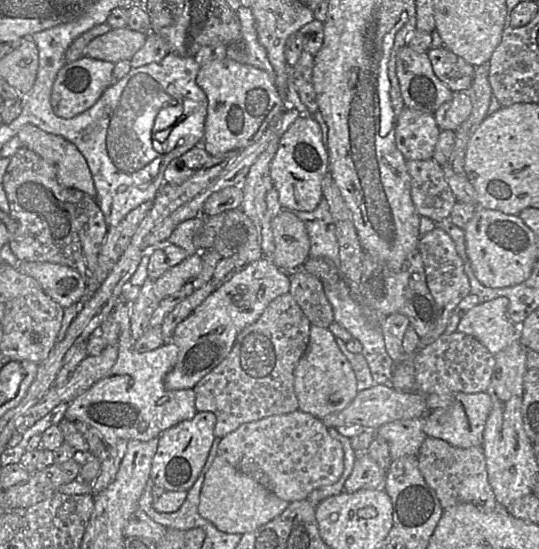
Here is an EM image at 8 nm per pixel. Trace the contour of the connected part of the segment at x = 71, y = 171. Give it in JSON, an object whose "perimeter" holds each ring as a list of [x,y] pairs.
{"perimeter":[[[31,124],[22,127],[16,136],[23,147],[55,166],[57,180],[62,186],[95,197],[96,189],[87,161],[75,144]]]}

